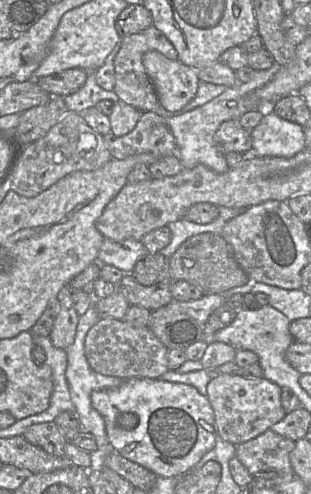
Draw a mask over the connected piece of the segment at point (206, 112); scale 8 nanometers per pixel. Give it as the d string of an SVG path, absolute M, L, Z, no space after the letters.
M274 63L269 69L256 71L254 77L246 83L238 83L227 89L216 98L188 112L165 118L177 145L177 158L183 168L192 169L197 165L204 165L216 173L225 173L229 166L215 145L214 137L219 126L227 120L239 120L246 112L265 109L271 104L262 104L254 91L264 86L281 66Z

